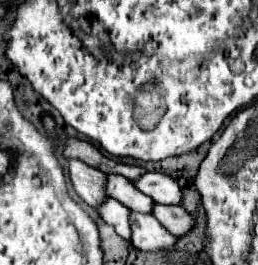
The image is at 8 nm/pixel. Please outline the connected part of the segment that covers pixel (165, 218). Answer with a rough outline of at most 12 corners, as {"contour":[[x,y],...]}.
{"contour":[[153,205],[153,217],[175,237],[193,227],[181,205]]}

